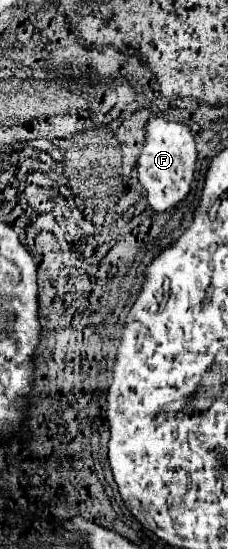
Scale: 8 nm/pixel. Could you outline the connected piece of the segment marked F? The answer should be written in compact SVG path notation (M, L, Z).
M150 118L144 126L144 146L138 156L138 180L146 190L148 204L154 212L164 212L176 206L190 192L192 176L196 170L196 148L190 128L178 122L168 122L164 118Z

